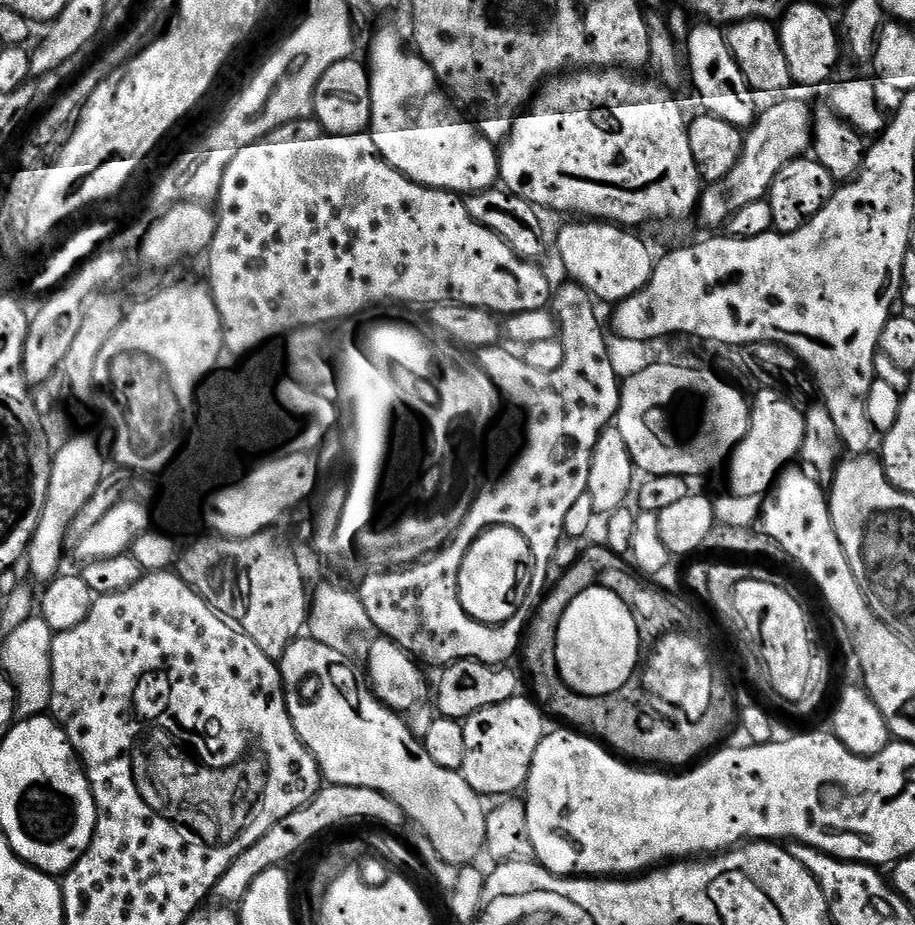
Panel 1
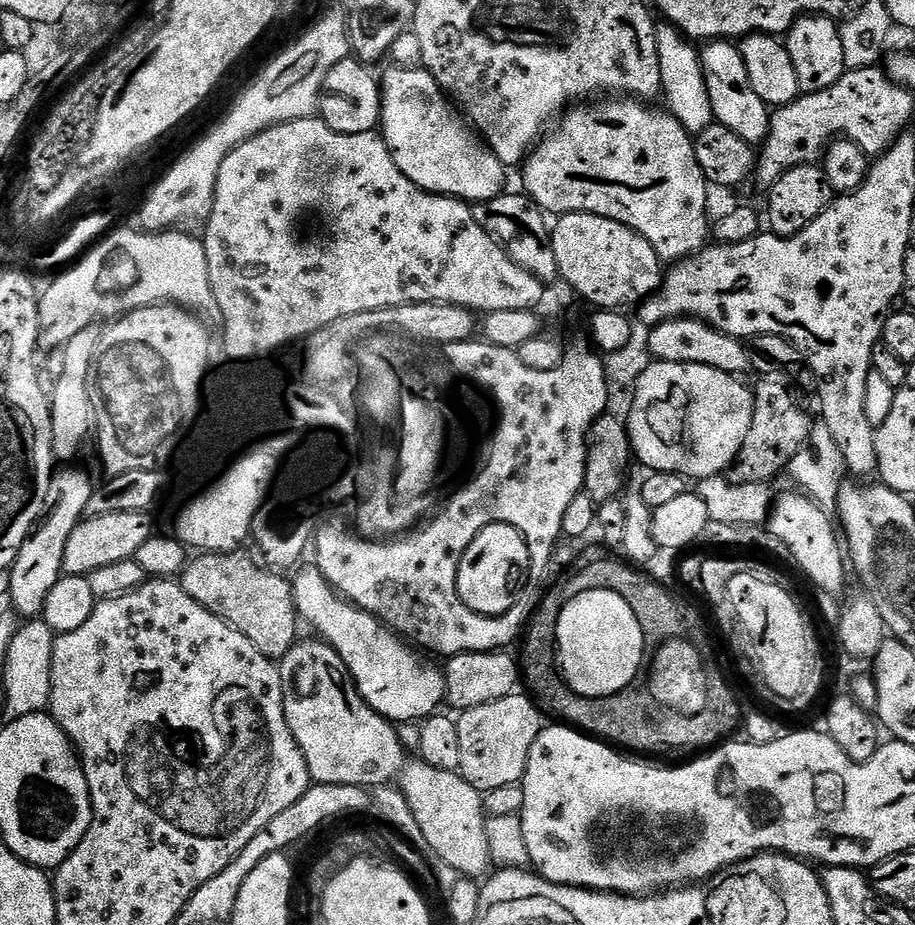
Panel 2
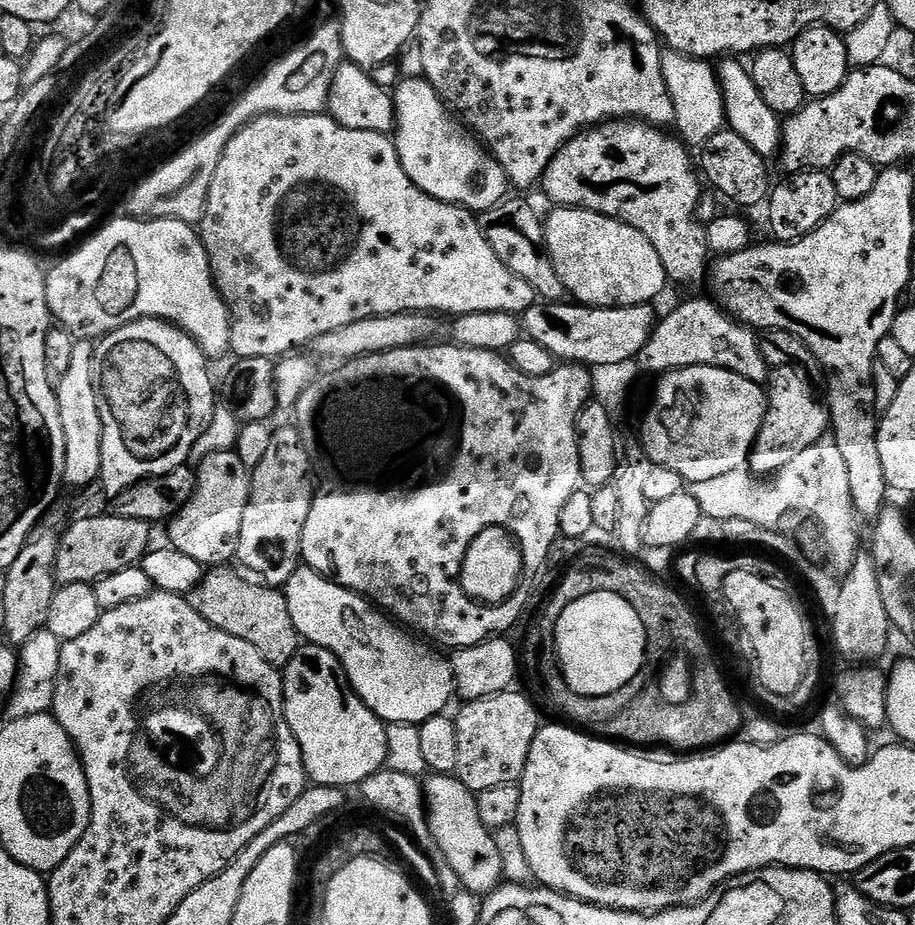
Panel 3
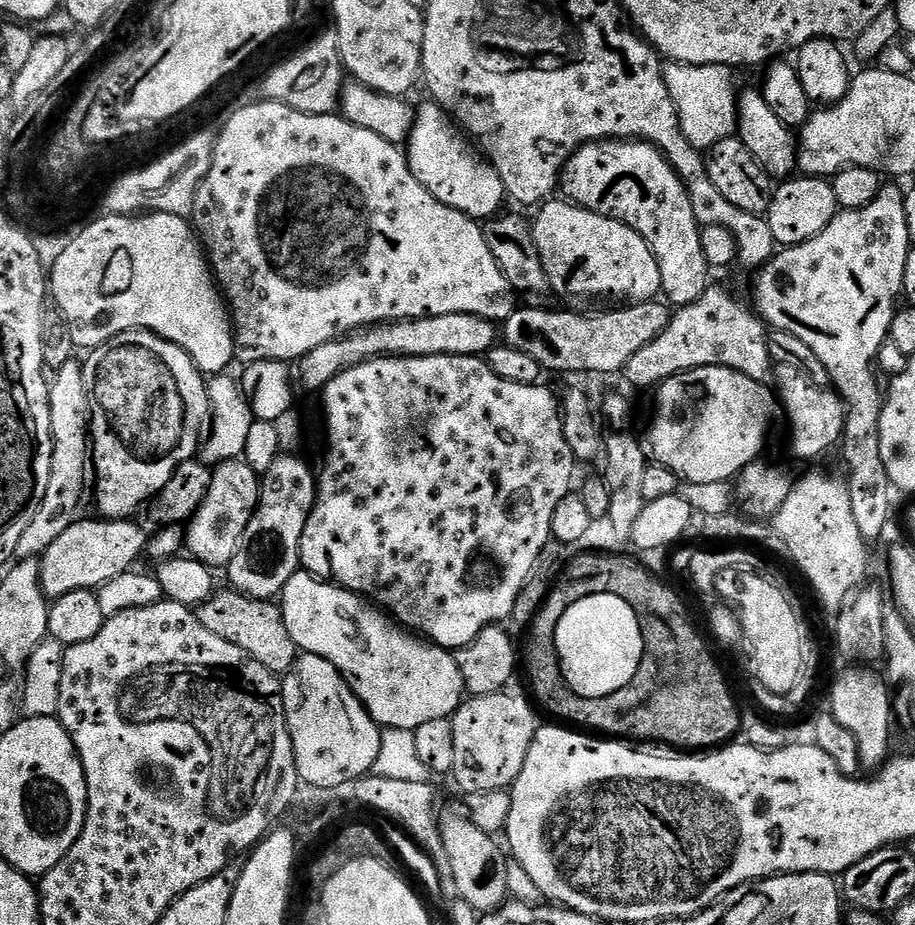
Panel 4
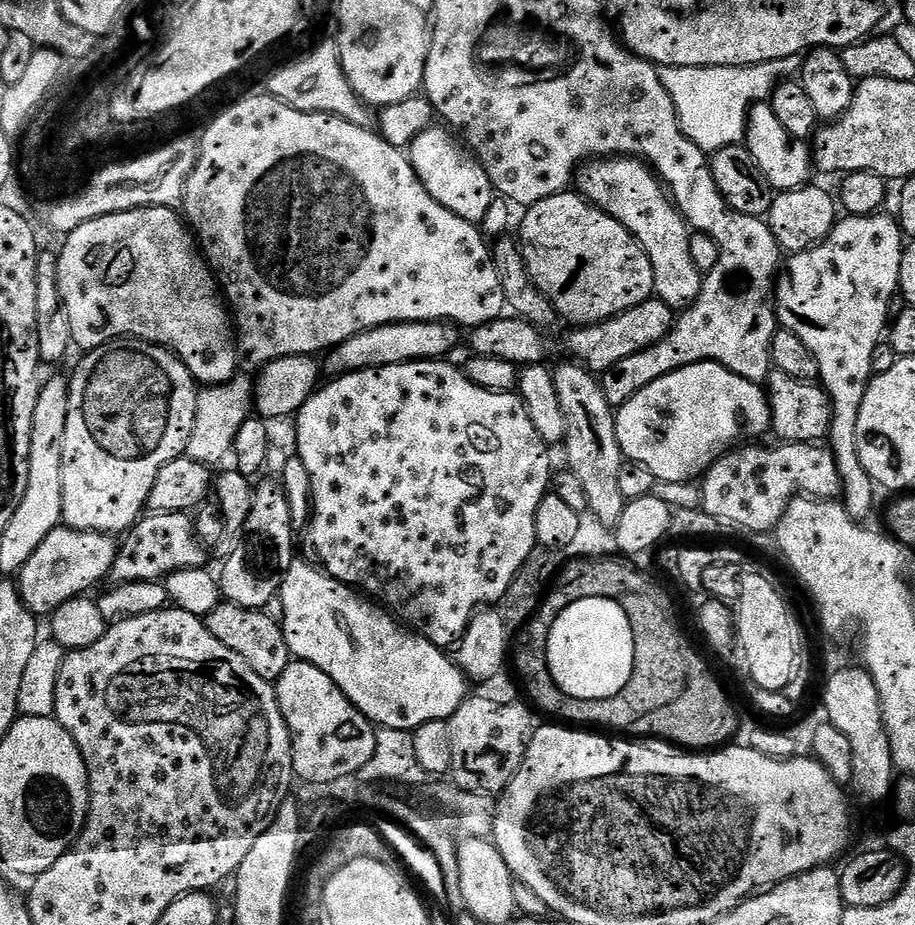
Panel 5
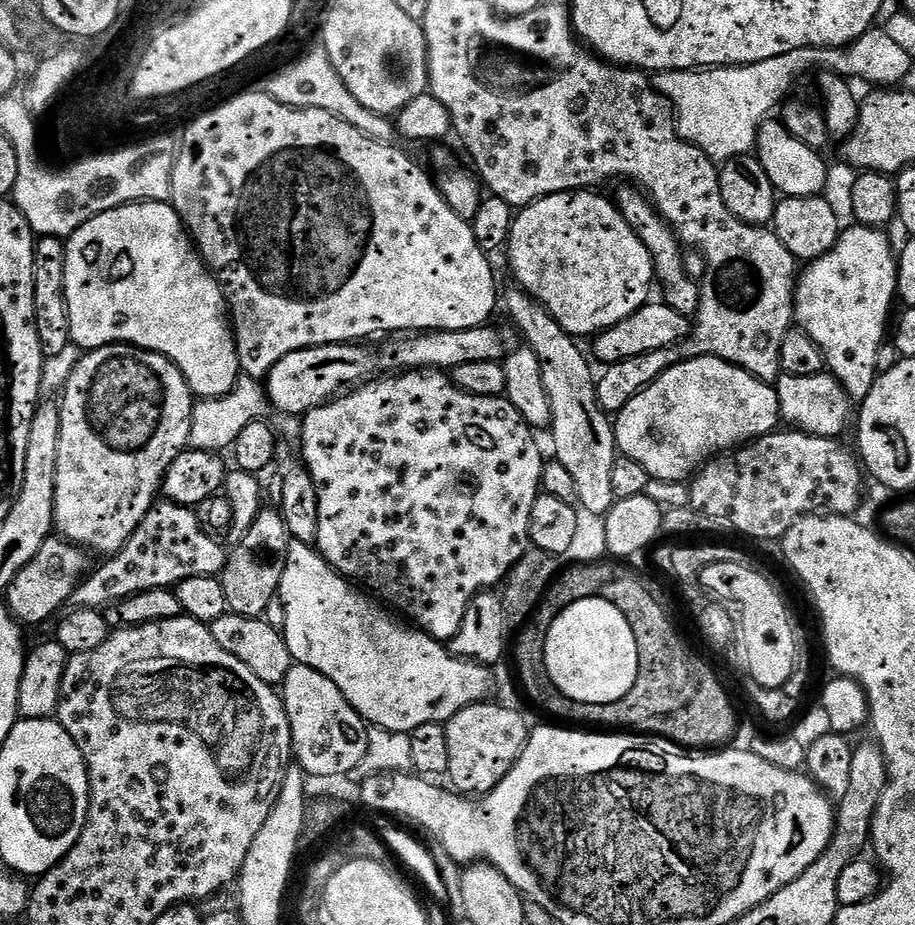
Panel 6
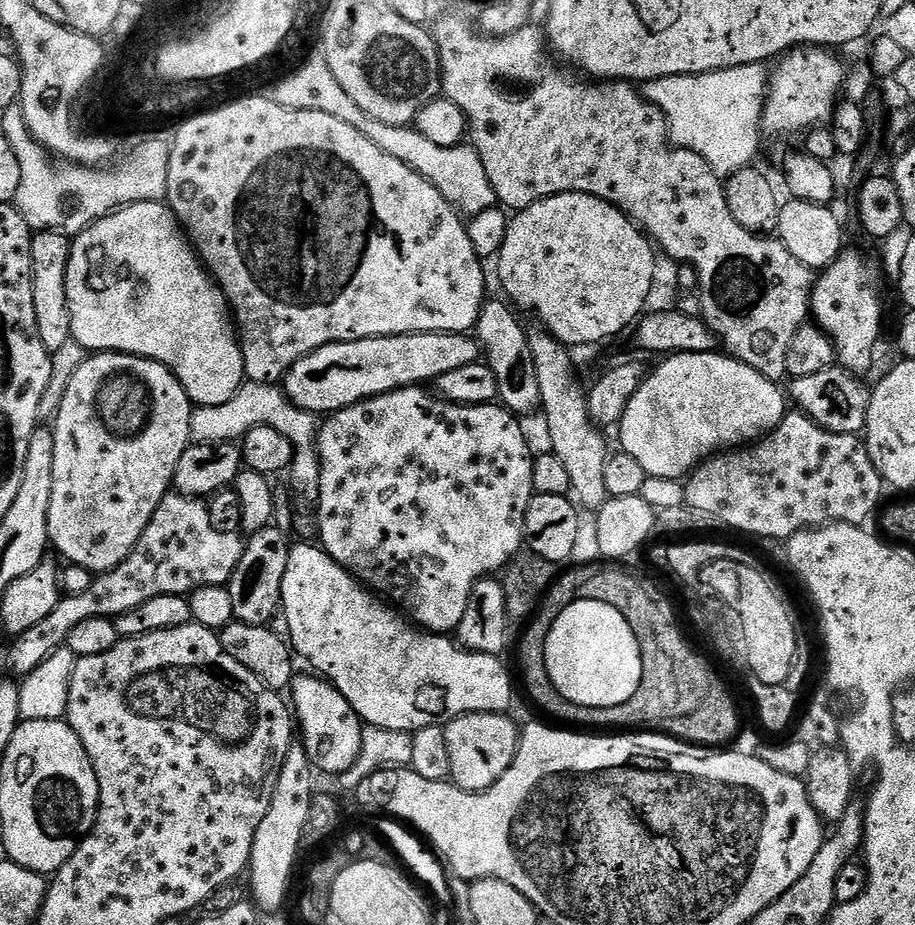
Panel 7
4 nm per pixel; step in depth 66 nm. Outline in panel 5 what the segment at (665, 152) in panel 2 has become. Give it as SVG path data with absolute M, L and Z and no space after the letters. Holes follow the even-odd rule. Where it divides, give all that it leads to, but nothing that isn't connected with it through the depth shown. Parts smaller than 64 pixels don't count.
M618 156L587 161L579 169L578 184L579 180L579 195L591 202L594 207L601 208L606 214L610 214L610 218L617 220L640 243L641 248L648 255L648 261L652 263L654 270L655 299L666 302L666 306L670 306L673 310L691 308L704 288L704 276L694 266L694 257L690 254L693 229L689 228L687 220L672 203L669 189L665 187L660 177L643 160L630 156Z

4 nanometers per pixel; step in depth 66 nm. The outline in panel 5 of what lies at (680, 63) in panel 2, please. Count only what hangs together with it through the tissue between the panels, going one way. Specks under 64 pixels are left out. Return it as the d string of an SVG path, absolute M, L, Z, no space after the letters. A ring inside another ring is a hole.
M800 56L782 58L774 62L747 64L744 68L718 66L717 68L660 68L662 86L674 98L676 113L680 119L682 130L694 143L709 154L722 150L726 146L743 144L744 132L748 128L748 110L754 102L764 102L771 97L777 84L785 78L792 78L799 73L802 60Z

